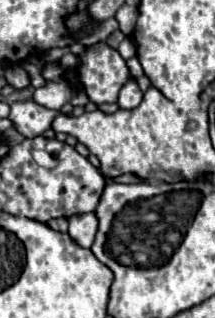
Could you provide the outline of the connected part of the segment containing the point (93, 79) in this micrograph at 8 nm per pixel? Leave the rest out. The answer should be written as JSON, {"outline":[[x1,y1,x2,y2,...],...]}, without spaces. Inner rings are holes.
{"outline":[[97,43,89,47,85,55,81,55,81,67,77,75,89,99,97,105,115,103,119,89,131,77,119,51,105,43]]}

